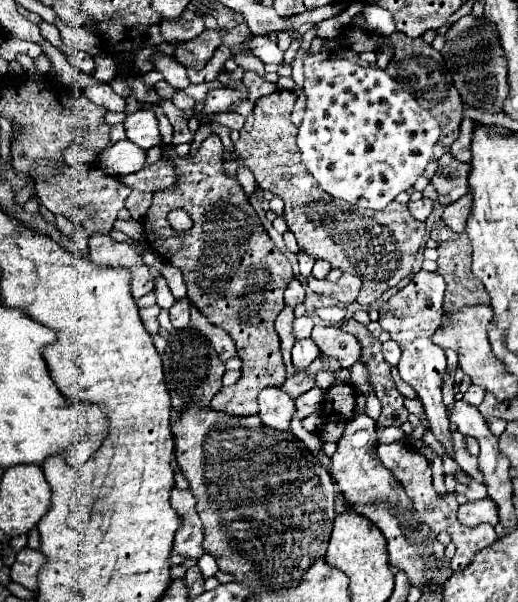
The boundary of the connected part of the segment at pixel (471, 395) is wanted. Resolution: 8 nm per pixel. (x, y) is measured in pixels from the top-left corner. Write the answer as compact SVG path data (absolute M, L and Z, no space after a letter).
M470 386L466 392L464 392L464 402L468 402L468 404L472 404L472 406L480 406L480 402L484 400L484 388L480 388L480 386Z

